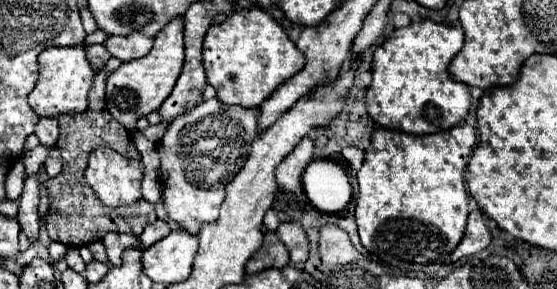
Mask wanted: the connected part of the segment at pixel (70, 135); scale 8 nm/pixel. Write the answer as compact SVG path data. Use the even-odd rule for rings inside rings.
M98 69L96 77L94 77L94 85L88 95L88 101L90 101L88 111L78 113L78 115L60 115L58 117L60 137L58 137L56 147L62 153L64 165L56 177L44 181L46 191L50 195L50 205L48 205L44 225L46 225L52 241L62 241L64 245L70 245L70 247L82 247L82 245L90 245L94 241L102 241L104 235L110 231L140 235L146 225L150 225L158 219L154 205L150 205L146 201L138 201L136 205L128 205L128 207L120 207L120 209L108 209L106 205L100 205L100 201L96 199L92 189L88 189L88 185L84 181L84 165L86 165L88 153L96 145L106 145L106 147L122 153L124 157L140 155L138 149L134 147L134 141L130 139L130 133L108 113L104 87L106 87L106 71Z

